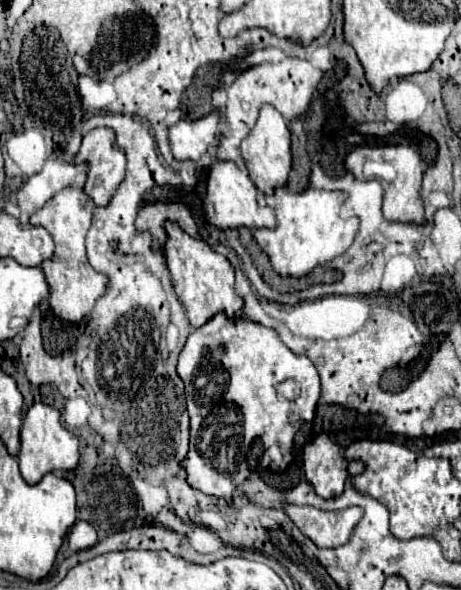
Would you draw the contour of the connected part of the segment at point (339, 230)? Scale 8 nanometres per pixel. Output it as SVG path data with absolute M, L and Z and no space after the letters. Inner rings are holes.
M278 189L274 195L266 197L266 203L276 211L278 227L276 229L256 229L254 239L262 251L270 257L274 271L282 277L304 277L314 267L330 263L342 255L354 241L358 233L358 219L342 219L340 205L346 201L342 191L322 191L306 189L302 193L290 193Z

